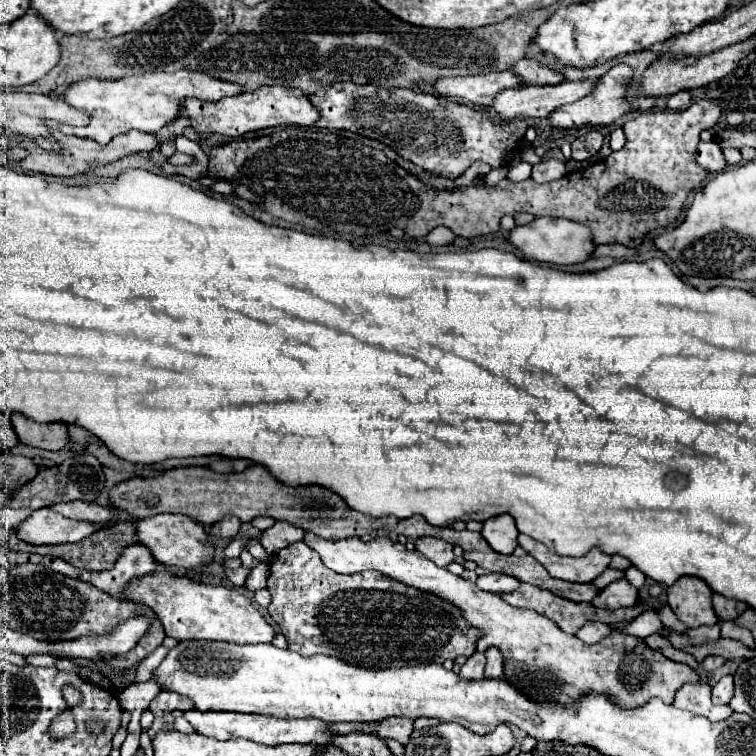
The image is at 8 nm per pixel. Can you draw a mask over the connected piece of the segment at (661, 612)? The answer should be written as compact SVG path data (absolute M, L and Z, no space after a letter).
M661 606L661 608L657 610L657 616L659 616L659 620L661 620L665 626L671 626L673 630L683 630L683 624L679 622L679 618L673 614L673 610L671 610L669 606Z

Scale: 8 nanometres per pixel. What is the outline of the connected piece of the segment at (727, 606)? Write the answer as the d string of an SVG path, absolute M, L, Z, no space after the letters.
M713 594L713 610L721 620L733 620L741 612L745 612L745 608L747 608L745 602L731 600L731 598L725 598L721 594Z

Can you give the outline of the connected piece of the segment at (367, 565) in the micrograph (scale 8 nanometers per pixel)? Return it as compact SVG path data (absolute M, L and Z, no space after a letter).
M307 532L303 542L315 548L325 566L339 574L377 570L387 578L415 586L457 606L465 622L481 634L476 651L485 652L487 644L497 646L503 654L503 680L533 702L573 706L581 696L595 692L607 694L613 704L631 710L645 706L651 698L661 698L665 704L671 704L683 684L699 682L699 674L693 668L665 658L661 652L651 650L641 638L629 636L621 628L613 628L611 634L603 636L597 644L583 644L575 634L565 634L539 612L511 606L499 594L485 592L475 582L455 576L447 568L437 568L419 550L405 550L403 544L391 542L389 538L375 538L371 542L345 538L331 542Z

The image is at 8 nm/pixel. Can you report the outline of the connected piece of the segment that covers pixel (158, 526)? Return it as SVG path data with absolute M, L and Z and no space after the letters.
M157 514L143 518L137 524L137 540L147 546L153 558L167 566L181 566L185 570L201 570L205 562L213 558L213 546L207 540L207 534L199 522L181 514Z

